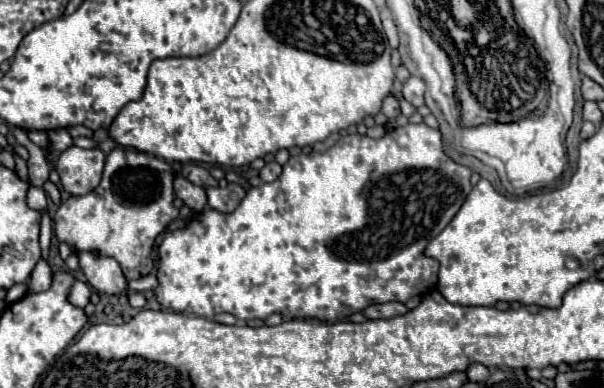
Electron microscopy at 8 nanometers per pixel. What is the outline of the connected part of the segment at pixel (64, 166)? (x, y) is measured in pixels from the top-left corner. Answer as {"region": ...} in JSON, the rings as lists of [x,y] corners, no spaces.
{"region":[[[66,149],[56,161],[56,171],[60,175],[64,191],[70,195],[86,195],[94,191],[100,183],[104,171],[106,155],[100,149]]]}

